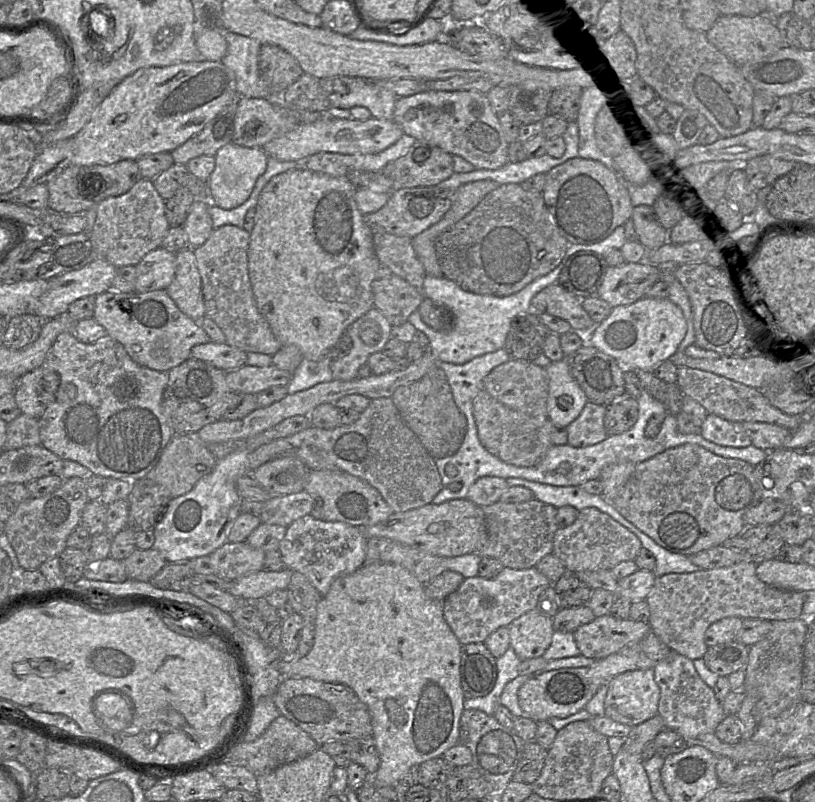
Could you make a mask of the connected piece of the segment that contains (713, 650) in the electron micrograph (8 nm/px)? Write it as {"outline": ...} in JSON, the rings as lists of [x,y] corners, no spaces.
{"outline":[[[733,640],[708,646],[703,660],[713,673],[721,677],[728,677],[740,669],[745,669],[748,662],[748,653],[749,647]]]}

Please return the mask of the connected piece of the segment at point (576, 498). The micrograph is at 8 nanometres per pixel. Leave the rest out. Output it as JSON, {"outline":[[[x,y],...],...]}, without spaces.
{"outline":[[[508,478],[506,480],[509,487],[525,487],[533,492],[534,499],[557,509],[563,506],[572,506],[578,511],[585,508],[596,508],[607,514],[609,502],[600,495],[587,493],[580,486],[553,486],[522,478]]]}

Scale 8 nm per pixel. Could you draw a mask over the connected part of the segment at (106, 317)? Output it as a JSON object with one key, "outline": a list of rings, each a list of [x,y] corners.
{"outline":[[[109,290],[95,297],[93,319],[103,326],[108,337],[119,342],[140,366],[169,372],[190,357],[191,349],[211,339],[200,326],[180,311],[165,290],[117,292]]]}

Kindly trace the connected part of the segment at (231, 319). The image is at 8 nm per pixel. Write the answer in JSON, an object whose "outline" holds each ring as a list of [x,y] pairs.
{"outline":[[[233,225],[216,228],[208,240],[197,248],[192,248],[197,261],[197,268],[202,281],[205,317],[211,319],[224,333],[226,343],[234,348],[274,356],[282,344],[274,336],[272,329],[259,312],[248,273],[248,248],[250,234],[244,229]]]}

